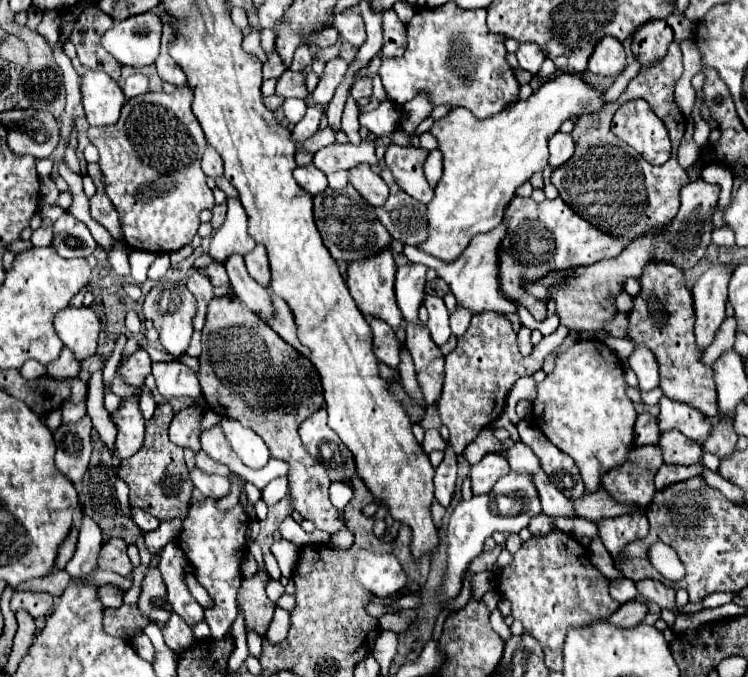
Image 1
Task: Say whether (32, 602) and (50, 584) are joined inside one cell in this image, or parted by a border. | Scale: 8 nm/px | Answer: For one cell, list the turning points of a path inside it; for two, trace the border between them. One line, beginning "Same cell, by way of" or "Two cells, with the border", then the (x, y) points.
Two cells, with the border (14, 592), (42, 592), (47, 593), (48, 595), (52, 595), (52, 597), (55, 597), (56, 599)

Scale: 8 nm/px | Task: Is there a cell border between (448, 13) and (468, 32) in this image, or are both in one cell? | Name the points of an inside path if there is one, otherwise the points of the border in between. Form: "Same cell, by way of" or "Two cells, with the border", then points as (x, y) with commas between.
Same cell, by way of (456, 27)

